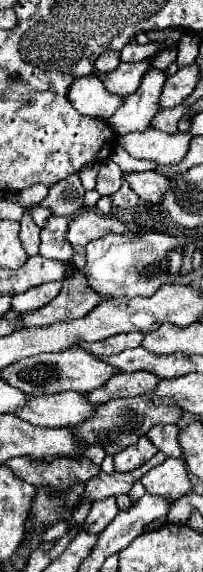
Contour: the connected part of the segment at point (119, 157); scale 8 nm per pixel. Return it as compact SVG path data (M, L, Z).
M119 145L116 148L110 158L119 165L123 172L155 171L158 166L158 164L154 161L144 159L138 160L131 157Z

